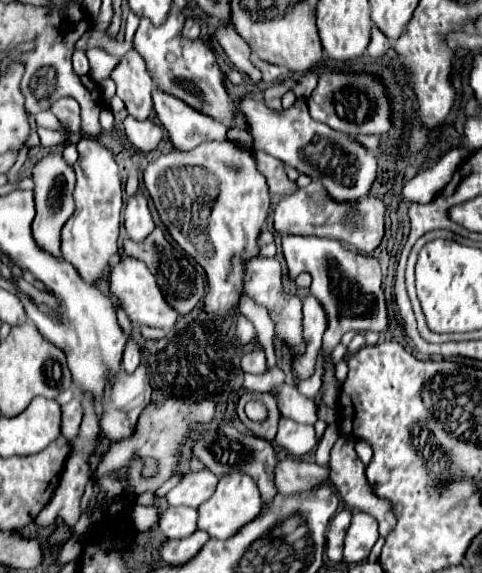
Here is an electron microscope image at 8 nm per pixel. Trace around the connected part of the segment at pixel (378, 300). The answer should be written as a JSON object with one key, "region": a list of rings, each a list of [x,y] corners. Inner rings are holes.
{"region":[[[286,234],[282,236],[282,250],[288,264],[288,274],[296,278],[300,272],[310,272],[312,276],[312,294],[322,300],[326,314],[330,316],[330,328],[326,330],[326,348],[332,348],[340,342],[340,338],[350,332],[386,332],[388,330],[388,316],[382,292],[382,272],[378,260],[372,256],[362,256],[344,248],[338,240],[330,238],[314,238],[314,236],[296,236]]]}

